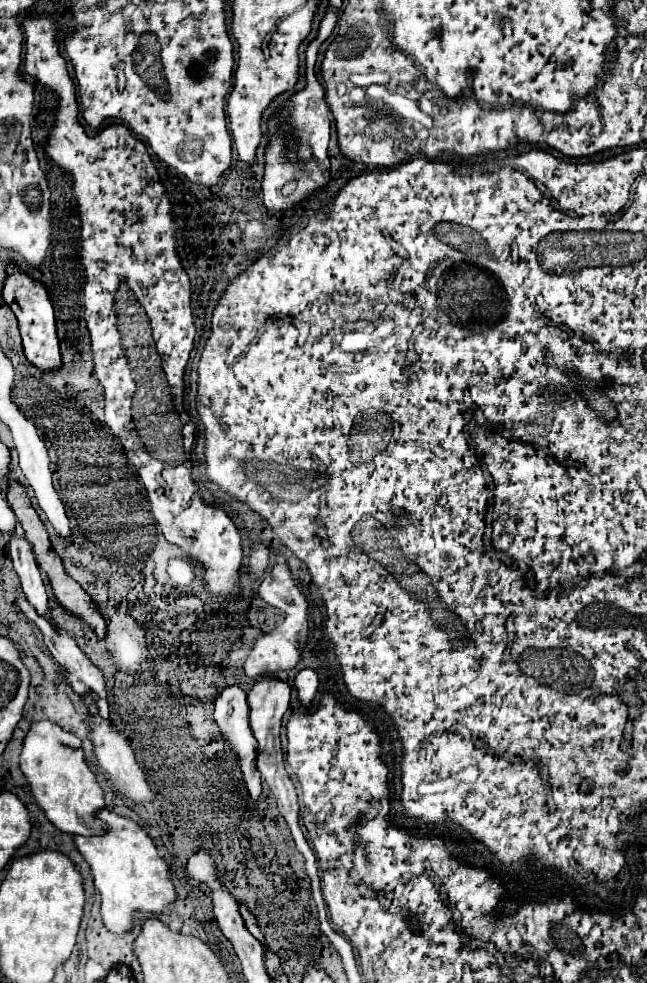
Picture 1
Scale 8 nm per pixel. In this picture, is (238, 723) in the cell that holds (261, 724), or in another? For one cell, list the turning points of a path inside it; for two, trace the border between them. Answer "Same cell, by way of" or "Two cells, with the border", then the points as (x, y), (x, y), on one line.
Two cells, with the border (247, 693), (250, 727), (258, 744), (257, 768), (261, 773), (265, 787)

